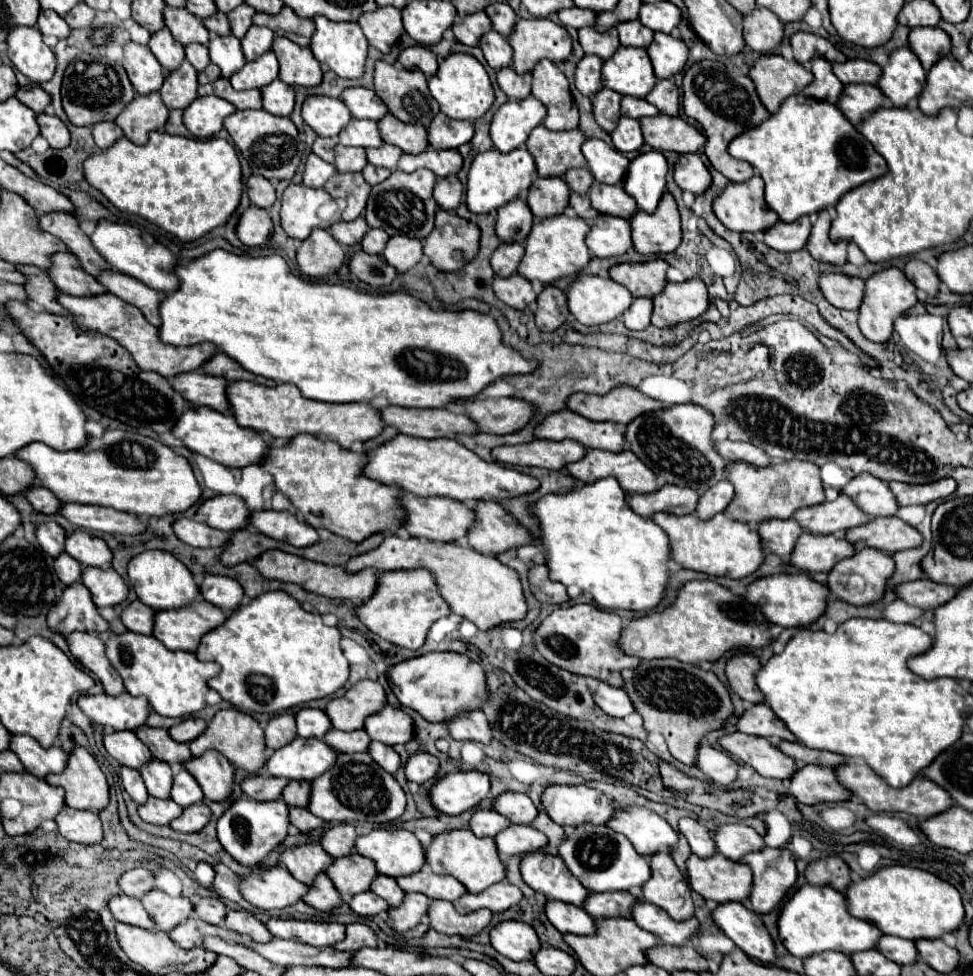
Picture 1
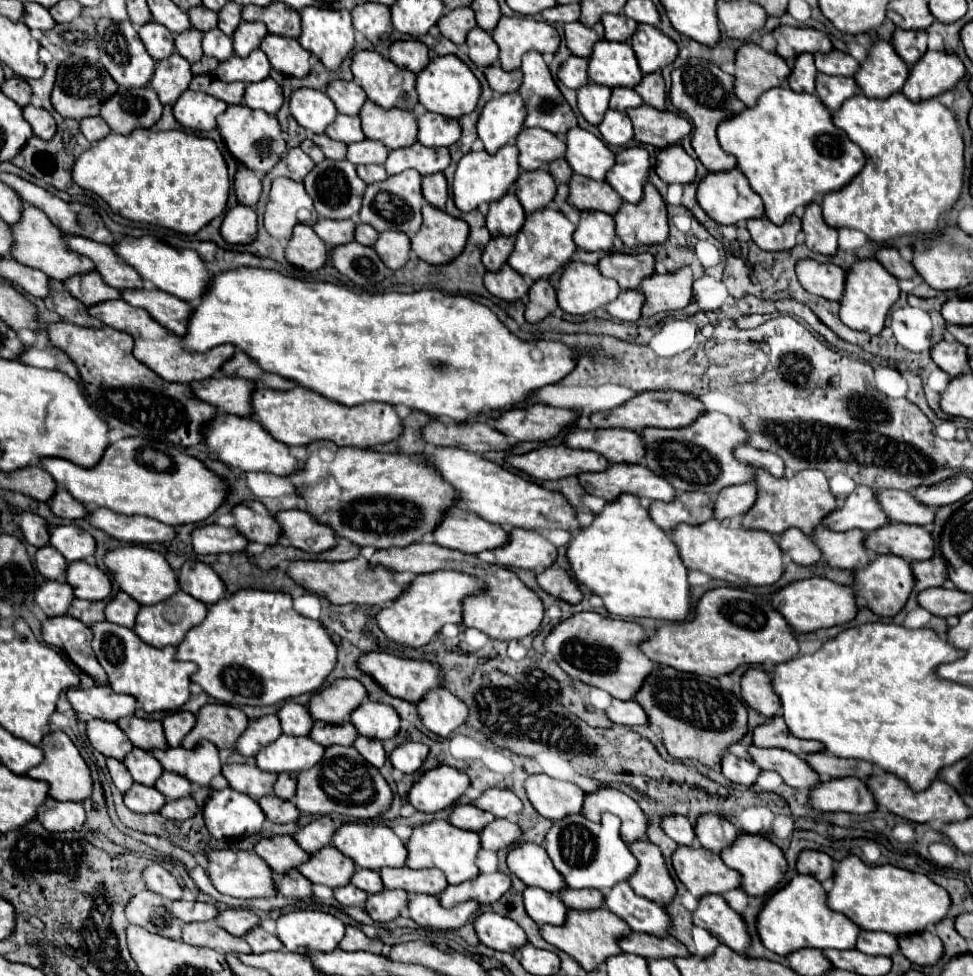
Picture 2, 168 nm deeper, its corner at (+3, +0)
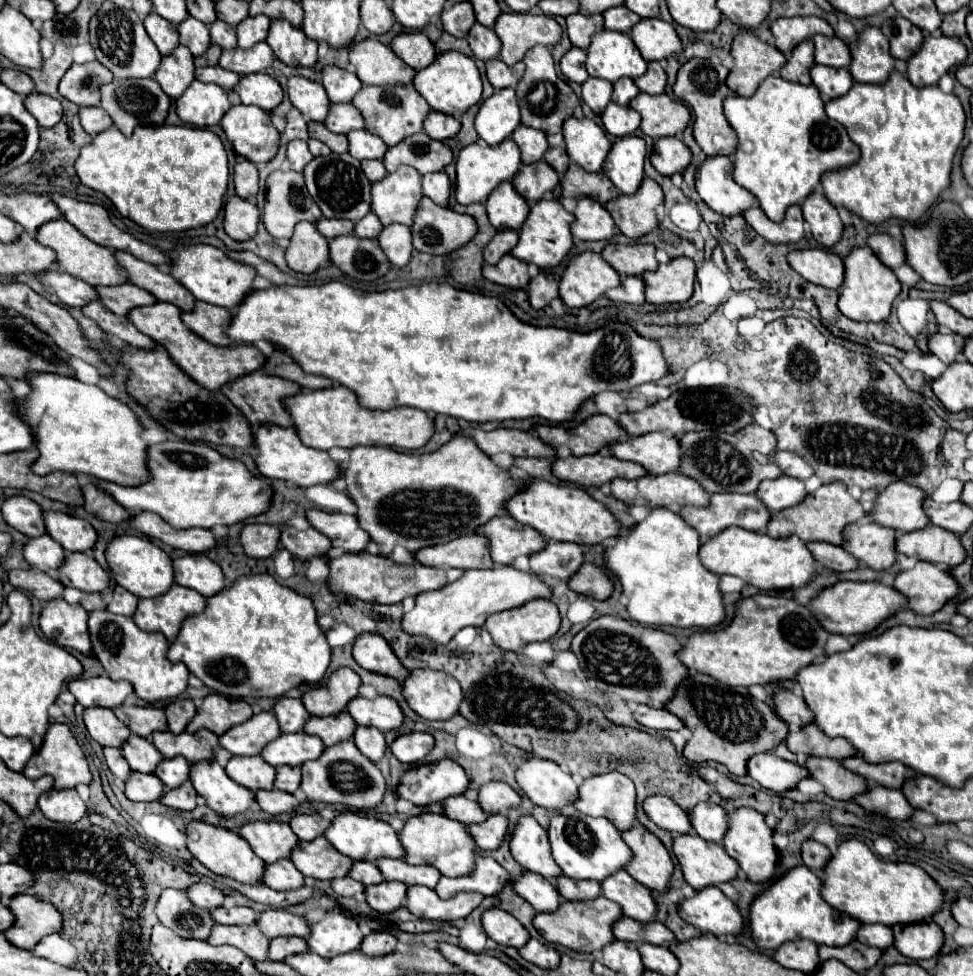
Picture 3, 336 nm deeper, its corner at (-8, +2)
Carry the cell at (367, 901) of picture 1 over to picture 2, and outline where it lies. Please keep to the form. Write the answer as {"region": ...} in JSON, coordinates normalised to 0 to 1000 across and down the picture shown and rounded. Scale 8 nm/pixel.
{"region":[[[356,906],[349,910],[343,910],[343,920],[351,926],[351,928],[366,928],[366,926],[374,926],[376,924],[376,914],[372,914],[370,910]]]}

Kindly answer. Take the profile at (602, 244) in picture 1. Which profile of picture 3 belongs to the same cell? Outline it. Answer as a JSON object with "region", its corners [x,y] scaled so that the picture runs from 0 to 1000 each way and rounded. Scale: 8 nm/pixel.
{"region":[[[601,203],[593,207],[593,215],[589,219],[591,227],[587,230],[587,238],[591,244],[601,248],[626,248],[630,244],[632,227],[620,209]]]}

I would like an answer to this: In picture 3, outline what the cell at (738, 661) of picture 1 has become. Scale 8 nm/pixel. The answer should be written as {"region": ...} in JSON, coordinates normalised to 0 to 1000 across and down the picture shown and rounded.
{"region":[[[799,703],[797,705],[797,730],[803,738],[807,738],[813,746],[821,746],[823,742],[831,742],[836,740],[836,732],[829,727],[829,721],[823,713],[815,711],[813,707],[809,707],[807,703]]]}

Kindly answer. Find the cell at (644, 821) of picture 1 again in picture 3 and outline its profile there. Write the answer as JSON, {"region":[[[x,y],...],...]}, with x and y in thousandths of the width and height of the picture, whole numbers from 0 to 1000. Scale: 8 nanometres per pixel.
{"region":[[[624,791],[603,797],[595,805],[591,828],[603,836],[624,836],[636,850],[649,850],[655,840],[653,803],[638,791]]]}

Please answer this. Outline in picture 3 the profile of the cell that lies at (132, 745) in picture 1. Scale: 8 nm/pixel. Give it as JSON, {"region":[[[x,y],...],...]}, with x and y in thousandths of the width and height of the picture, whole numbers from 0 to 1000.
{"region":[[[89,725],[85,736],[94,756],[100,758],[104,764],[124,766],[135,754],[133,746],[110,725]]]}

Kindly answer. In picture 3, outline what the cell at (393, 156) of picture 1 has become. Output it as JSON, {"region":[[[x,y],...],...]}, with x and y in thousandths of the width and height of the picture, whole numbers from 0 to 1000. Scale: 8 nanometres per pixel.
{"region":[[[377,133],[359,135],[357,141],[359,141],[359,158],[367,164],[375,164],[375,162],[390,162],[392,164],[396,160],[398,148]]]}

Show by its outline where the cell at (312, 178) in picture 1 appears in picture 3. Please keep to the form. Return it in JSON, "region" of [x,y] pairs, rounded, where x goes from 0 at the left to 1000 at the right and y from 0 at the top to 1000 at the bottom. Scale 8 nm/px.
{"region":[[[299,143],[295,148],[295,164],[299,166],[299,174],[311,176],[311,172],[322,164],[322,158],[316,152],[316,145],[311,143]]]}

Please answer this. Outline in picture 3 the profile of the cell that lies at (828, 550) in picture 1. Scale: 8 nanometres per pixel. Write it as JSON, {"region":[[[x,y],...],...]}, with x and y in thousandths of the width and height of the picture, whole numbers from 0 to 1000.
{"region":[[[893,531],[885,533],[885,535],[879,535],[879,537],[873,537],[868,543],[866,543],[866,564],[877,568],[881,572],[883,578],[891,578],[893,582],[897,584],[912,584],[918,580],[920,576],[920,549],[922,545],[918,541],[910,541],[910,539],[903,539],[899,535],[895,535]]]}

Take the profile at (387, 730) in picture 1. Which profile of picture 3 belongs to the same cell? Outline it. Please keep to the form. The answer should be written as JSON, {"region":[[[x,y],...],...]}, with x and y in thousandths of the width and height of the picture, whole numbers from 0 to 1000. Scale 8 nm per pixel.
{"region":[[[367,713],[357,721],[357,730],[369,744],[385,744],[392,750],[410,748],[416,736],[410,721],[398,713],[387,713],[383,717]]]}

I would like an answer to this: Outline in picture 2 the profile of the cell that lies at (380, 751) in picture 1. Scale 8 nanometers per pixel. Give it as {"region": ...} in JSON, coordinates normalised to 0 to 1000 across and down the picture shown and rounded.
{"region":[[[368,754],[362,762],[370,773],[372,777],[376,777],[382,785],[391,787],[397,779],[397,773],[395,773],[395,766],[393,766],[393,760],[386,758],[386,756],[376,756],[376,754]]]}

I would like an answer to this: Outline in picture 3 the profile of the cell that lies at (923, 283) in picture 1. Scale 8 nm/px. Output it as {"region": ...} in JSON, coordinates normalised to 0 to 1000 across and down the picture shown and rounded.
{"region":[[[897,240],[893,246],[891,246],[893,254],[901,260],[901,264],[905,268],[910,268],[910,273],[914,273],[916,277],[928,273],[932,268],[932,262],[930,262],[930,254],[924,246],[916,244],[914,240]]]}

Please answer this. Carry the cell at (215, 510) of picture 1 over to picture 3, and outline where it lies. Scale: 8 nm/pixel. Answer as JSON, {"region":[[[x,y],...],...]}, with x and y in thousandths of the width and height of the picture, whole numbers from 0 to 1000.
{"region":[[[291,537],[289,541],[289,559],[295,561],[307,574],[320,574],[322,570],[334,570],[340,561],[338,551],[328,547],[324,541],[305,543],[299,537]]]}

